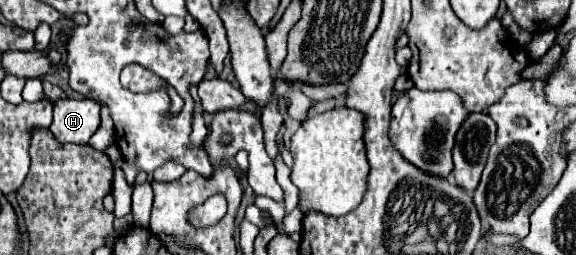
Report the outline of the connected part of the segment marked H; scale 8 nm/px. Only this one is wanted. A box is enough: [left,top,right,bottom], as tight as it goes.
[49,98,99,144]

